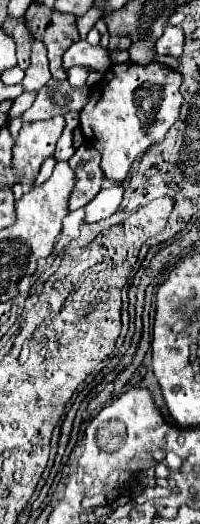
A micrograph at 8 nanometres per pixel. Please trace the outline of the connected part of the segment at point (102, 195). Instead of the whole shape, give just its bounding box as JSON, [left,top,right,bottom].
[85,183,125,223]

